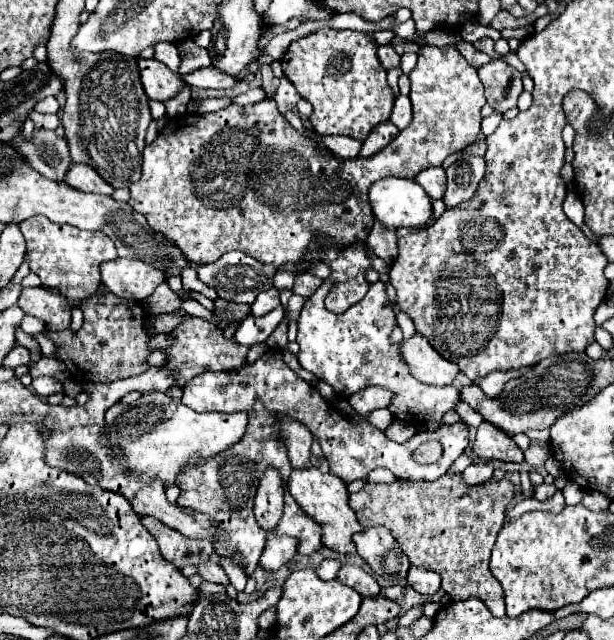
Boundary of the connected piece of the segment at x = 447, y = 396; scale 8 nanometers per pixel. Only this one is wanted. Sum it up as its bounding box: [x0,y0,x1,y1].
[297,280,459,422]

